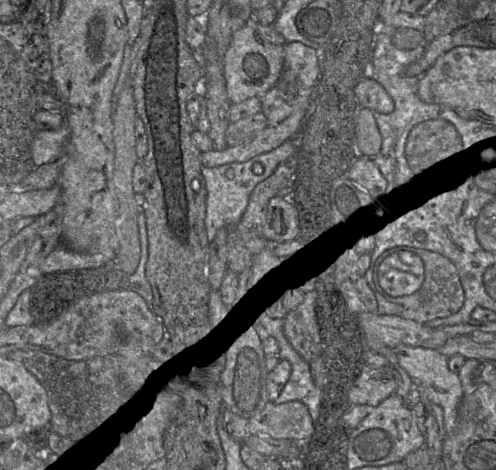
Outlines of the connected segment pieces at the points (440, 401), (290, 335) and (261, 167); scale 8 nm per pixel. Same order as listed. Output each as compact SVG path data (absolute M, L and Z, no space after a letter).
M399 346L394 353L399 366L407 372L414 384L418 386L422 393L434 404L440 406L444 413L444 428L446 436L453 433L456 426L459 406L464 392L458 377L448 368L448 358L438 350L426 349L422 347Z
M304 292L298 308L286 313L283 333L289 344L307 363L322 355L323 343L315 315L313 292Z
M288 141L247 163L234 163L215 168L202 167L201 174L207 190L205 229L209 244L212 243L219 229L231 230L238 224L256 185L270 177L277 167L286 162L289 157L295 157L296 152L297 142Z

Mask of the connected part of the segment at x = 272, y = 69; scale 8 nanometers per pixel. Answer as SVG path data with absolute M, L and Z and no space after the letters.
M245 25L237 30L224 56L223 75L231 104L250 98L260 98L279 80L284 64L284 46L273 45L262 39L255 28Z

